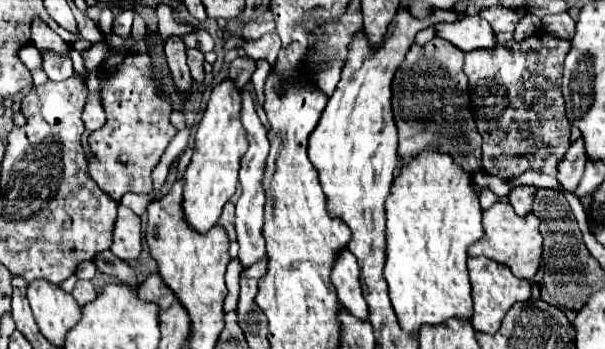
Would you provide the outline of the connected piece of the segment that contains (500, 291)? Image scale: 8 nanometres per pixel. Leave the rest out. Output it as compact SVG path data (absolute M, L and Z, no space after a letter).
M468 257L468 271L470 271L470 283L472 283L472 299L474 299L474 315L472 315L472 327L476 331L484 333L496 333L500 329L500 323L506 315L506 311L516 301L528 301L530 299L530 283L524 279L518 279L512 275L512 271L486 257Z

